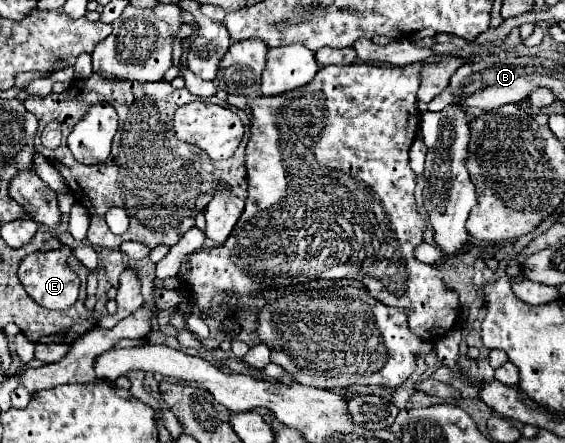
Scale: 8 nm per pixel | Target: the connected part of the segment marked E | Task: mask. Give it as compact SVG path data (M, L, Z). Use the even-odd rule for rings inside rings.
M61 246L59 250L51 250L51 252L27 254L19 262L19 270L17 270L19 282L39 306L49 310L65 310L75 304L79 294L79 276L67 266L67 258L71 256L71 252L73 250L69 246Z

